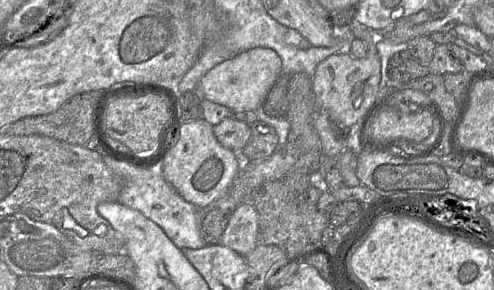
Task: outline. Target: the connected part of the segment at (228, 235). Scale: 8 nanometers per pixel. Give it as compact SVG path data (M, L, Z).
M243 201L232 212L220 244L245 256L258 245L258 214L251 201Z

